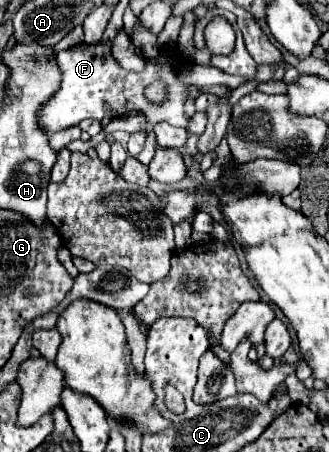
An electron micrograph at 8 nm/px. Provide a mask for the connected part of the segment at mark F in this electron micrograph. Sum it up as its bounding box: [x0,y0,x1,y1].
[37,45,187,165]

